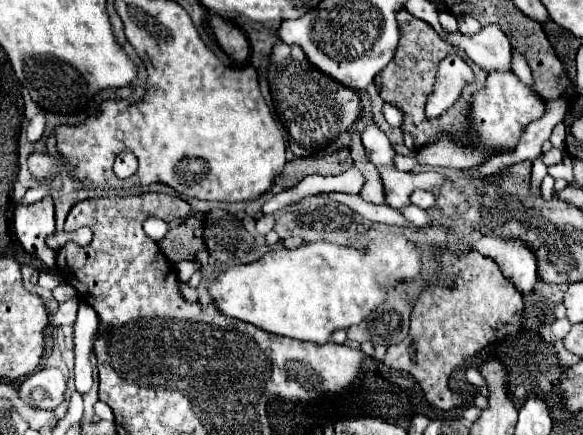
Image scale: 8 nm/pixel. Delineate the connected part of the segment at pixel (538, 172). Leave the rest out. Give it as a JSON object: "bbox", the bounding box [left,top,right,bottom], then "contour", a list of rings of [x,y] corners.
{"bbox":[532,155,546,191],"contour":[[[540,155],[540,157],[534,159],[534,167],[532,167],[532,189],[534,191],[540,189],[540,183],[542,183],[544,175],[546,175],[546,165],[542,161],[542,155]]]}

